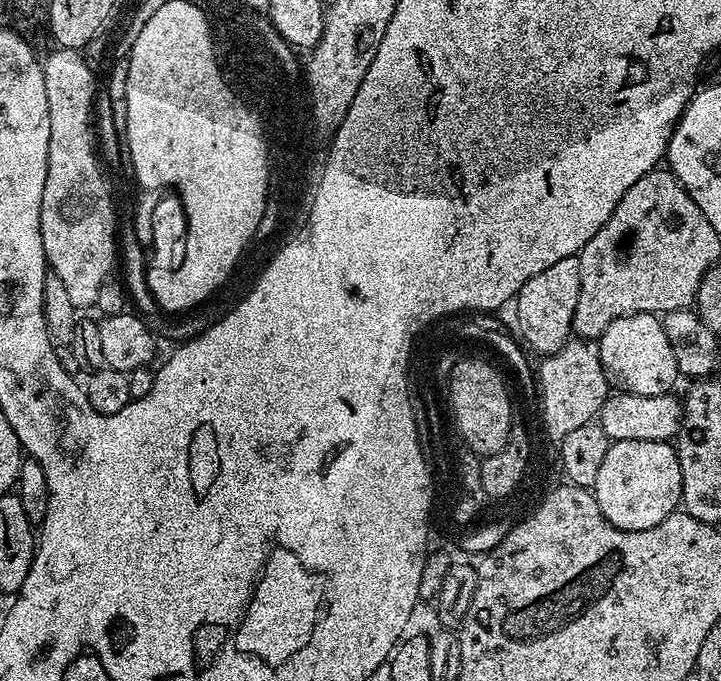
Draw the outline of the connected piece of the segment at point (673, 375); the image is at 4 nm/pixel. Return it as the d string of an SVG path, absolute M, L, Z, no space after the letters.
M651 312L642 314L630 314L610 322L606 330L598 338L600 346L600 356L605 374L608 376L609 385L615 386L620 392L629 392L630 394L669 394L676 384L676 380L681 379L678 366L674 362L674 350L670 350L670 338L666 338L664 321L659 315Z

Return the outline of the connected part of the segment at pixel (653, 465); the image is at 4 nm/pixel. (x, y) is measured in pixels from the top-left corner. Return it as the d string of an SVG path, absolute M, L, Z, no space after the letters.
M617 440L609 443L606 458L598 470L598 482L591 491L604 517L614 526L630 530L650 530L681 507L682 470L671 443Z

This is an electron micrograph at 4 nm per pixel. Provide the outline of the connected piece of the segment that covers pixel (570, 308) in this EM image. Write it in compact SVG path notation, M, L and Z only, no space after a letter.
M576 256L562 258L562 262L554 262L554 266L546 266L542 274L534 274L526 286L516 295L514 307L520 315L520 328L528 339L528 344L544 358L556 353L573 335L572 323L574 310L578 306L580 293L580 262Z

